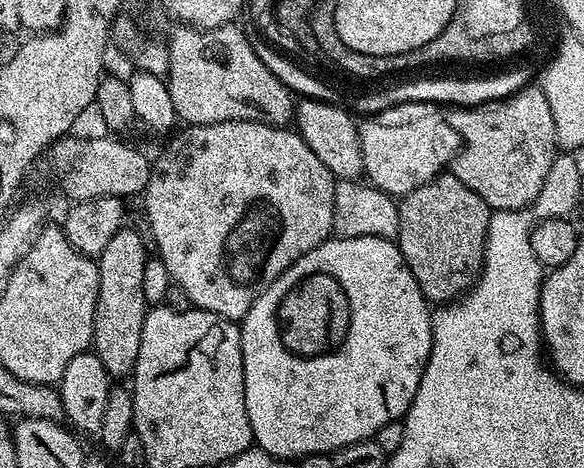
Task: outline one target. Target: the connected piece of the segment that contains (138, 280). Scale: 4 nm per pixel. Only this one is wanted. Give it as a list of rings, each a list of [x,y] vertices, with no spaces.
[[[123,225],[108,241],[104,253],[97,256],[98,300],[94,314],[94,354],[104,361],[104,369],[110,376],[129,376],[140,353],[140,333],[144,329],[146,312],[146,243],[147,240],[130,225]]]

